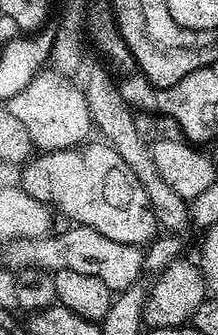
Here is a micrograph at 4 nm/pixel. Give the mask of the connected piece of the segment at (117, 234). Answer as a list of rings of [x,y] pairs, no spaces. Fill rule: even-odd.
[[[98,143],[38,155],[26,165],[27,170],[19,181],[20,189],[45,205],[61,208],[68,221],[95,228],[109,240],[129,246],[146,245],[159,232],[157,213],[150,204],[146,188],[114,149],[106,143]]]

